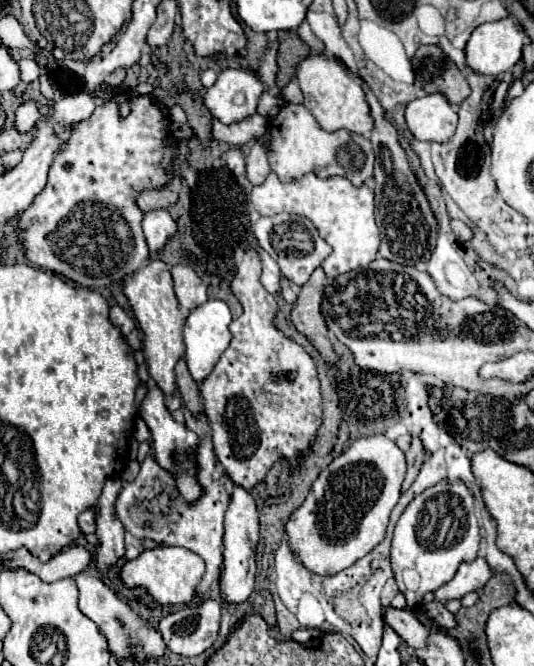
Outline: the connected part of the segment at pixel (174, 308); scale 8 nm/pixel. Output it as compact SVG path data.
M152 260L134 272L130 280L124 282L124 296L128 298L134 316L144 332L144 356L148 364L148 372L154 382L160 386L164 396L172 396L176 392L176 362L186 354L184 344L184 322L186 316L178 308L178 300L174 296L174 282L170 276L170 268L162 260Z

